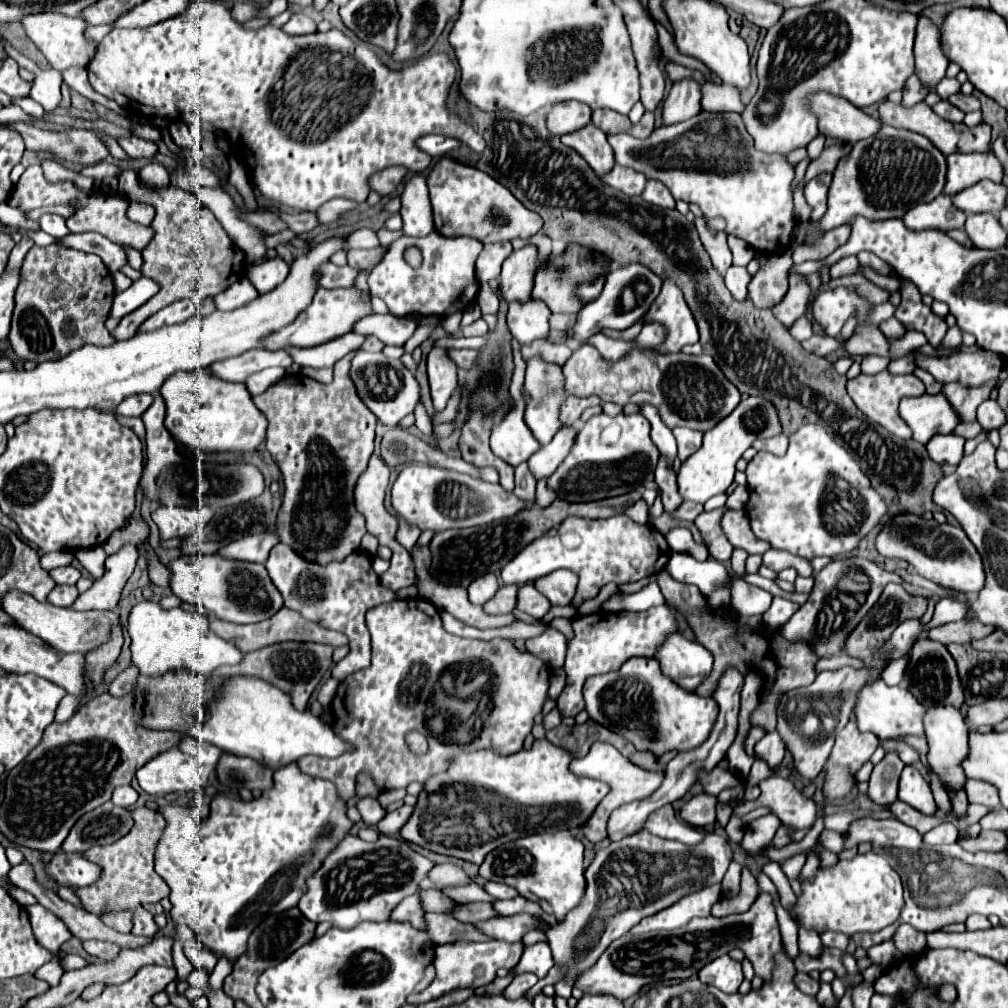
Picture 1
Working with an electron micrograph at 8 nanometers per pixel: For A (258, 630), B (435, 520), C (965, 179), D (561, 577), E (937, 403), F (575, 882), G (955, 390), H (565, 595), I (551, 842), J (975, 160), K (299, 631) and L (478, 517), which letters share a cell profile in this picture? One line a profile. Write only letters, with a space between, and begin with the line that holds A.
A K
B L
C J
D H
E
F I
G

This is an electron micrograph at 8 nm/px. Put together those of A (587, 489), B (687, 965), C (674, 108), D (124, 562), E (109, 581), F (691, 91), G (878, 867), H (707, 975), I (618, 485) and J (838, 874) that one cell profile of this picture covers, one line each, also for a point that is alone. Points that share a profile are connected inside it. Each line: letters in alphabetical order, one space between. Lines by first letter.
A I
B
C F
D E
G J
H

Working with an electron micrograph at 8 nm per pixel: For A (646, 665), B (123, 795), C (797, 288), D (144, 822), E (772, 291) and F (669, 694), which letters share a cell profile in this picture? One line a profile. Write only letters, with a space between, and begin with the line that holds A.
A F
B
C
D
E

